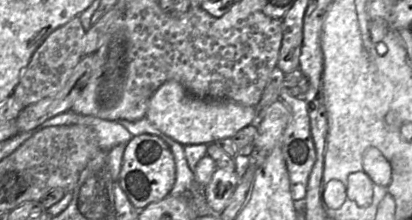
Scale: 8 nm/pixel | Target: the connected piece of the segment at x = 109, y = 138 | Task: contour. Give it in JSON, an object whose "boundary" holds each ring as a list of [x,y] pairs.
{"boundary":[[[69,110],[58,114],[58,117],[46,120],[33,129],[32,136],[44,128],[50,126],[61,126],[79,124],[91,127],[97,136],[100,150],[109,152],[118,144],[127,144],[131,135],[124,126],[117,121],[109,121],[94,116],[85,116]]]}

